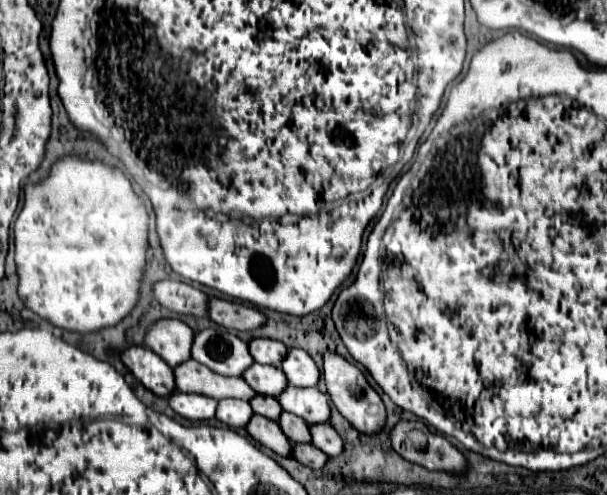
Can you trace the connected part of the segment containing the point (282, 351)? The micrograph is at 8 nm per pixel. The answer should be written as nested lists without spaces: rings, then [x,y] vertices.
[[[254,339],[250,345],[252,357],[256,359],[256,363],[262,365],[280,365],[288,353],[288,347],[280,341],[272,341],[272,339]]]

